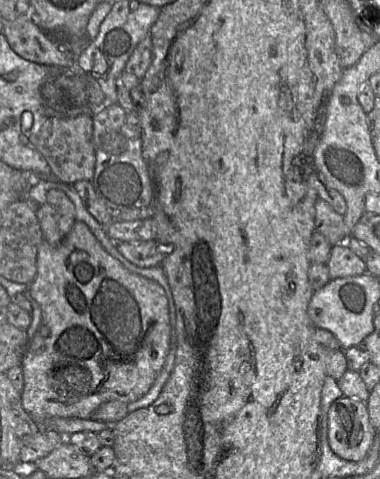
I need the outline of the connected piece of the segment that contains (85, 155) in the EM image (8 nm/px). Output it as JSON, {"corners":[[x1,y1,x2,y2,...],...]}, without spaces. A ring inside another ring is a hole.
{"corners":[[89,114,75,117,48,117,36,136,27,138,46,160,51,176,58,182,72,185,77,181,91,181,95,172,95,148,93,145,93,121]]}

